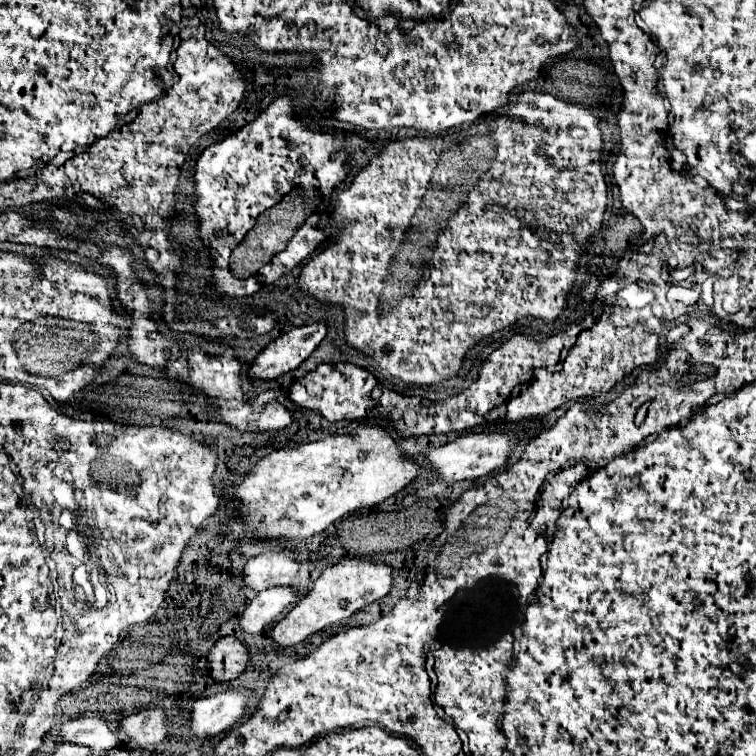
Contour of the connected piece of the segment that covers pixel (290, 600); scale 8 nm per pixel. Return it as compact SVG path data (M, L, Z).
M273 586L259 592L241 616L241 628L249 634L263 634L275 620L281 618L301 598L295 586Z

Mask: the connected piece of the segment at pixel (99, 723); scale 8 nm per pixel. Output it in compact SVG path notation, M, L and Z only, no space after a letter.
M99 716L75 718L61 726L61 740L71 740L77 744L91 746L97 752L105 752L121 746L117 736L115 720L105 720Z

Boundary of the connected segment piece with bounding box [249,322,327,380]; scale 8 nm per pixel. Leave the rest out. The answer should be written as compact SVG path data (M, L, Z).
M327 322L291 328L289 332L271 340L259 352L257 360L253 360L249 376L271 380L297 368L319 346L325 334L327 334Z

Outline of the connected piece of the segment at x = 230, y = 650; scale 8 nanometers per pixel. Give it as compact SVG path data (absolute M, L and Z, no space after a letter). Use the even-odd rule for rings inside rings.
M223 636L209 652L209 670L215 682L235 680L247 668L249 648L235 636Z

